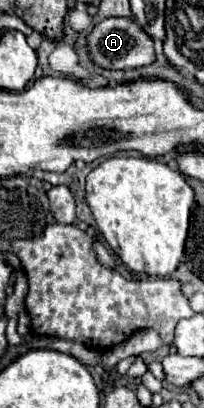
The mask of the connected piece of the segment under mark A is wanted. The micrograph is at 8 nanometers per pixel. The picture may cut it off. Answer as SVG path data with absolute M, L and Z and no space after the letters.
M106 18L94 26L86 38L86 48L92 62L104 70L132 70L156 60L152 38L132 18Z

